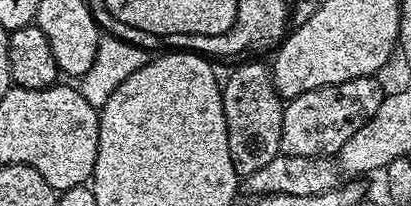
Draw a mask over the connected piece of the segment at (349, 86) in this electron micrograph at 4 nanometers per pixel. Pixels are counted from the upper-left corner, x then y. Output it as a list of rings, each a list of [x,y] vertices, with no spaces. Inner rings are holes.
[[[358,77],[329,87],[317,87],[290,98],[283,107],[280,154],[288,157],[334,158],[361,131],[384,98],[375,77]]]

